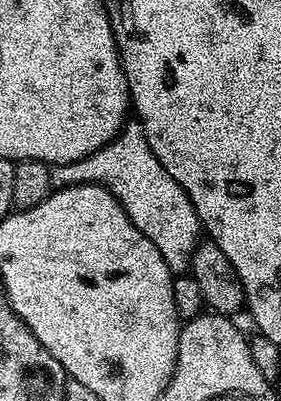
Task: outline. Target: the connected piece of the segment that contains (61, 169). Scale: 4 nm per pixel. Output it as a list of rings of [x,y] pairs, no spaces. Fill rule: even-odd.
[[[125,120],[120,134],[98,151],[78,159],[74,163],[53,165],[50,169],[52,184],[56,187],[66,185],[101,185],[130,215],[130,223],[158,247],[166,267],[173,274],[184,275],[192,264],[192,252],[202,240],[200,220],[182,187],[174,183],[170,171],[158,163],[158,155],[150,151],[150,143],[144,134],[139,120]],[[188,229],[188,237],[184,232]]]

